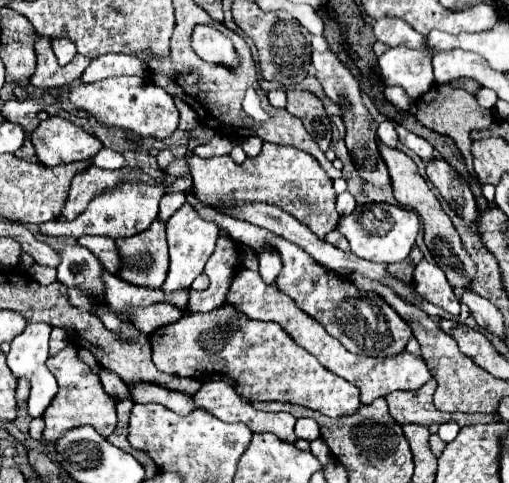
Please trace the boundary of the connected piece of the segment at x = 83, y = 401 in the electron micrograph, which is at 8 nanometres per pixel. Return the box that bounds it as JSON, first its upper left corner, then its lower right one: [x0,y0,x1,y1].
[44,346,116,444]

